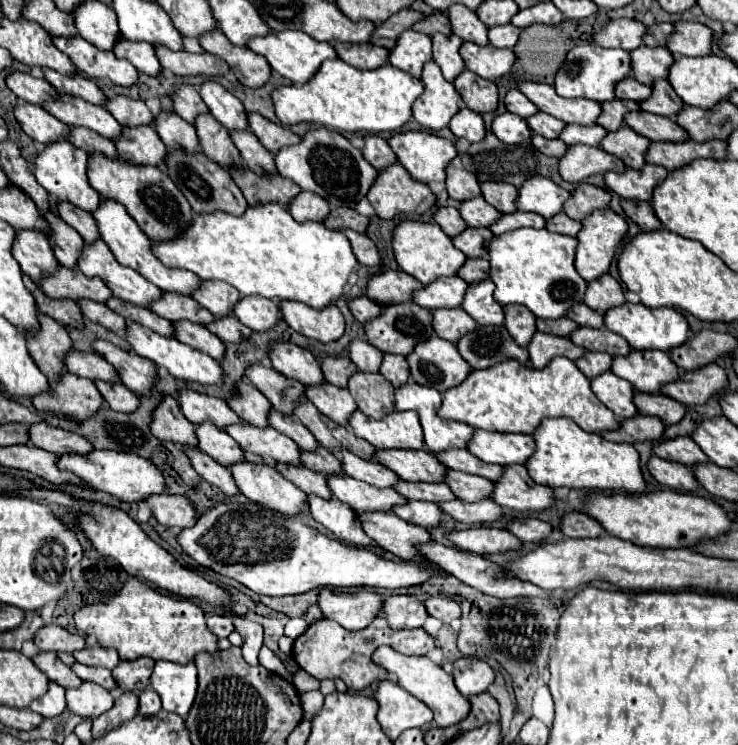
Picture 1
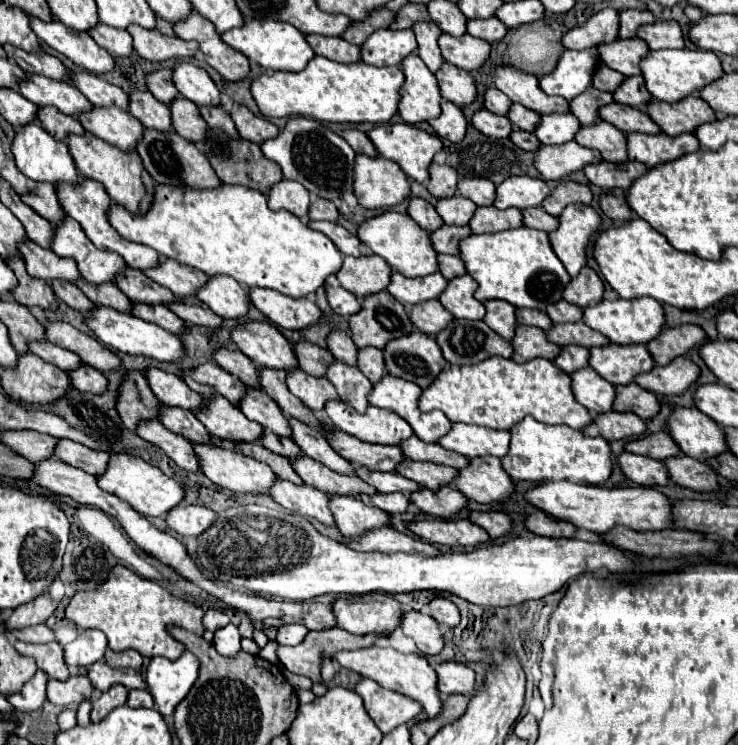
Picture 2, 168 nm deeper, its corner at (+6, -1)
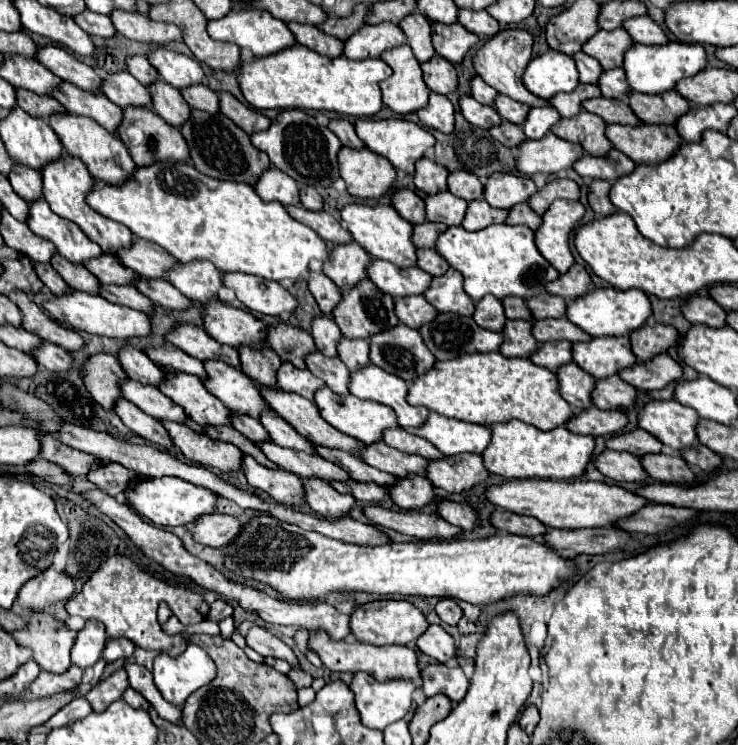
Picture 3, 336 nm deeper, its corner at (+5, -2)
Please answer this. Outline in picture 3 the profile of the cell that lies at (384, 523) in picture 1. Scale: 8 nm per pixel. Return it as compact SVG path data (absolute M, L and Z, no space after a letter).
M302 478L304 484L304 502L320 516L346 516L354 504L350 494L336 492L326 480L320 478Z

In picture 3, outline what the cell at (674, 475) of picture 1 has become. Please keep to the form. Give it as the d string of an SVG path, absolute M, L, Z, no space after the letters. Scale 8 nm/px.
M604 450L600 456L596 456L594 466L604 476L608 476L616 482L644 482L644 480L648 480L646 472L642 472L640 458L632 456L630 452Z

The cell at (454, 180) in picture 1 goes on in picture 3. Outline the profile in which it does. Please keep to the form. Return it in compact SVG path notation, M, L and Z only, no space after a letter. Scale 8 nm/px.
M420 158L416 162L414 186L426 194L436 194L436 192L446 190L446 176L448 176L446 168L442 168L434 160Z

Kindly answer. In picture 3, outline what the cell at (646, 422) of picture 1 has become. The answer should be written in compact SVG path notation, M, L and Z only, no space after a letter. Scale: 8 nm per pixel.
M590 406L590 408L574 414L570 418L570 422L564 426L576 434L606 436L606 434L620 432L626 426L626 422L628 420L620 410L600 410L596 406Z

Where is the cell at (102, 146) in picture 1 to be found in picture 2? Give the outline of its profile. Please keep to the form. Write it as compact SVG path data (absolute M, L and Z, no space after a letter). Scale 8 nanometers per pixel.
M51 107L39 109L39 123L51 137L59 141L67 141L69 135L85 135L85 129L77 119L69 115L61 115L59 111L53 111Z

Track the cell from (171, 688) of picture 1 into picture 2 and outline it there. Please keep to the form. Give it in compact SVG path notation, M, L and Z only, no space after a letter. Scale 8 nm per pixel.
M185 651L175 661L169 661L165 657L151 659L145 673L145 681L163 717L173 715L175 707L185 699L185 695L189 693L199 675L197 671L199 671L197 657L189 651Z

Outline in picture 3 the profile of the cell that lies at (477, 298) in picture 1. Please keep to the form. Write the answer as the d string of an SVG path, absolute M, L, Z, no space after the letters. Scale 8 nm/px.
M448 268L442 276L432 278L424 298L440 312L454 312L464 316L472 316L474 312L474 300L466 296L462 288L462 274L454 272L454 268Z

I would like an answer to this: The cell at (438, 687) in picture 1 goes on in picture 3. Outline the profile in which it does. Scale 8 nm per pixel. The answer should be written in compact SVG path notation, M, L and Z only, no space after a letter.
M316 630L310 632L308 638L308 650L316 652L320 656L320 660L324 662L324 666L330 672L368 672L370 676L374 676L376 680L390 680L390 678L410 678L414 682L418 682L420 676L420 668L416 662L416 652L408 646L398 646L398 644L388 644L388 646L370 646L364 642L346 642L346 640L332 640L328 636L328 632L324 630Z

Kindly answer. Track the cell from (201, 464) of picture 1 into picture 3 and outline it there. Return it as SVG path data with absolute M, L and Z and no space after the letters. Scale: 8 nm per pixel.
M124 398L116 400L114 404L114 412L122 418L122 422L136 432L138 436L146 438L148 442L154 442L162 448L170 448L172 440L170 436L166 436L166 430L160 426L160 422L152 416L148 416L146 412L142 412L138 406L134 406L132 402L126 402Z

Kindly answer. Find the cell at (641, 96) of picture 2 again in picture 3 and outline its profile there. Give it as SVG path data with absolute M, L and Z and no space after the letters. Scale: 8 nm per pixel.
M610 68L604 70L598 78L598 88L604 98L622 98L630 90L626 84L626 76L622 68Z

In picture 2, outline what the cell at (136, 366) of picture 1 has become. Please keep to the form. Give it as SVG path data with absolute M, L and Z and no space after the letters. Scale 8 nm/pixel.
M43 323L47 331L47 339L63 349L77 353L87 365L99 369L101 373L111 373L121 367L121 359L101 345L97 339L77 331L69 323Z

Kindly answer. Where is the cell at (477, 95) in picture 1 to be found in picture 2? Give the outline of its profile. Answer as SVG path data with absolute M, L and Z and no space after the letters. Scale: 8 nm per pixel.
M443 63L441 69L435 73L435 77L439 81L443 99L447 99L459 107L465 107L475 101L477 85L475 85L475 79L467 71L459 69L451 63Z

